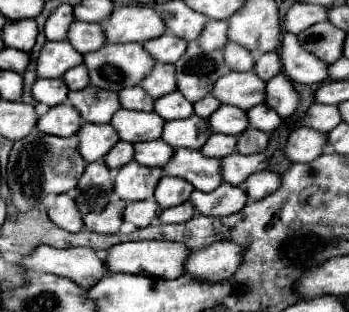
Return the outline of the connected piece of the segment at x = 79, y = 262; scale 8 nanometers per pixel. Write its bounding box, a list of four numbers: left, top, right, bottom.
[21,245,109,289]

